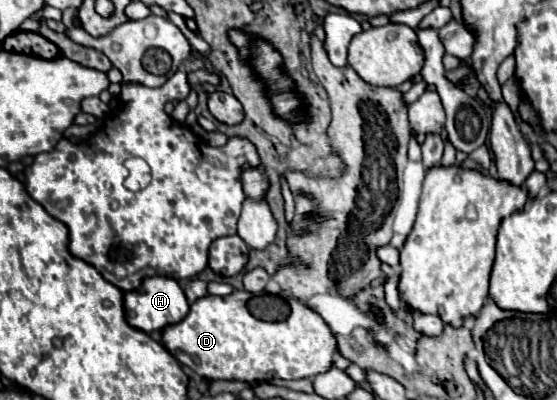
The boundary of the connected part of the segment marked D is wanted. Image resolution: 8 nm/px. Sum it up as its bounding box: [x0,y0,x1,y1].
[162,290,336,380]

